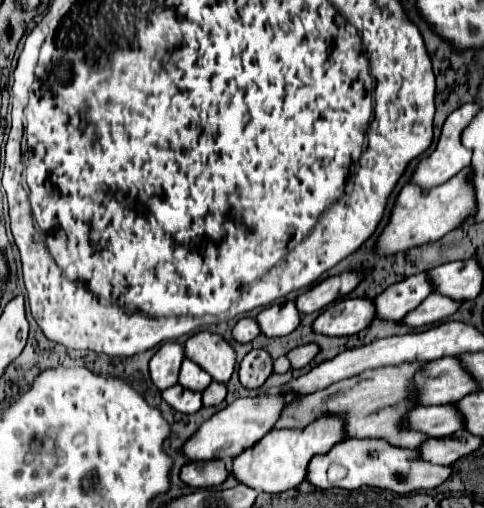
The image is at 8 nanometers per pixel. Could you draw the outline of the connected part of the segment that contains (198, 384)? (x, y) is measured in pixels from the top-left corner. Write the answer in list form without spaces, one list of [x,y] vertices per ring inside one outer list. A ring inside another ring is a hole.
[[[184,359],[182,361],[182,369],[180,369],[180,381],[178,381],[182,387],[190,389],[190,391],[204,391],[210,383],[212,383],[212,377],[202,369],[198,367],[194,361],[190,359]]]

